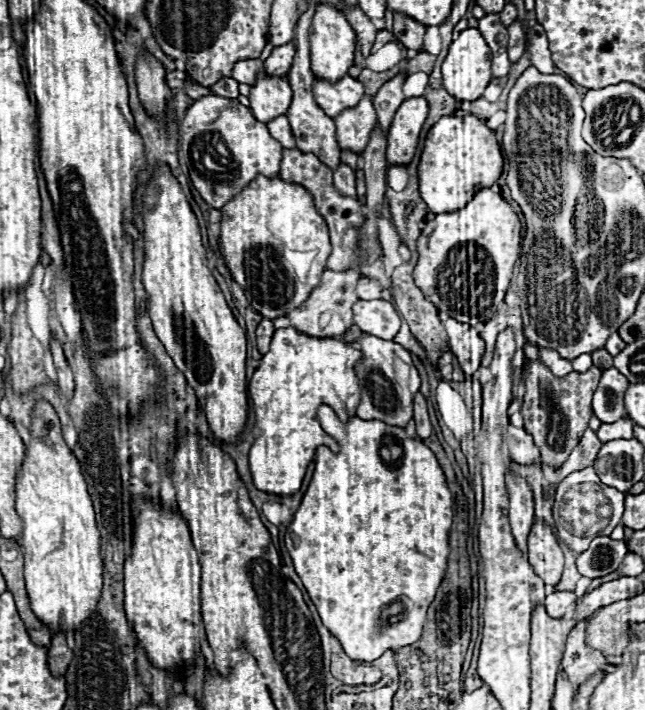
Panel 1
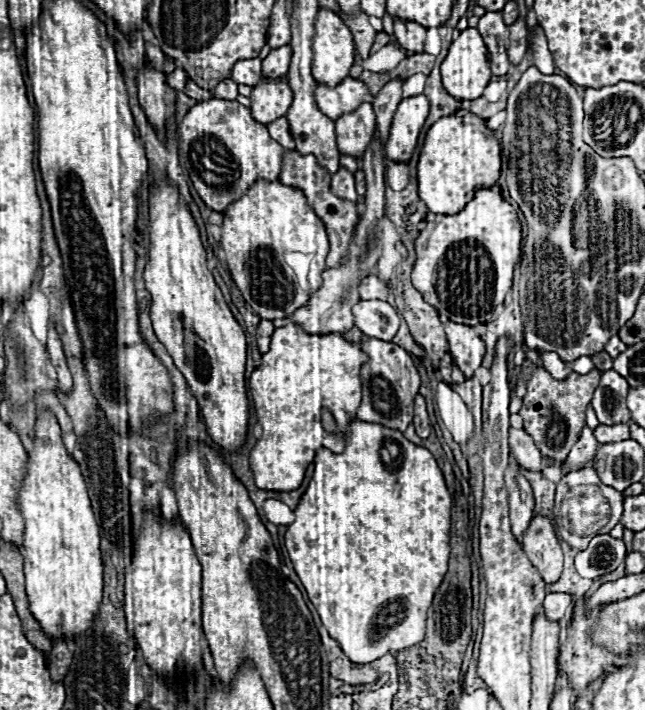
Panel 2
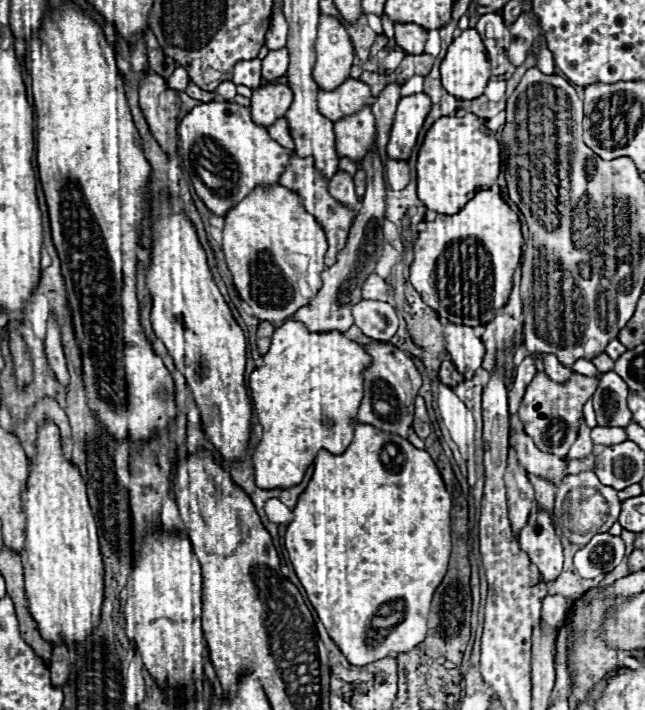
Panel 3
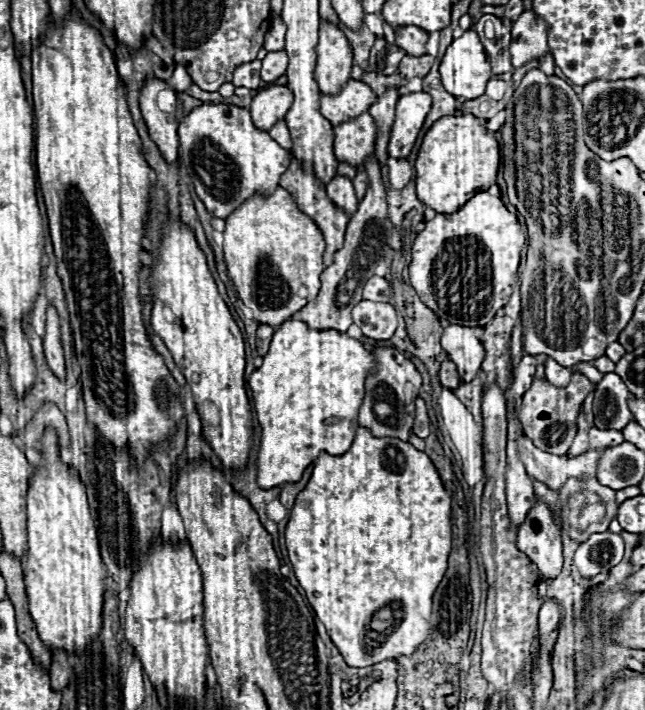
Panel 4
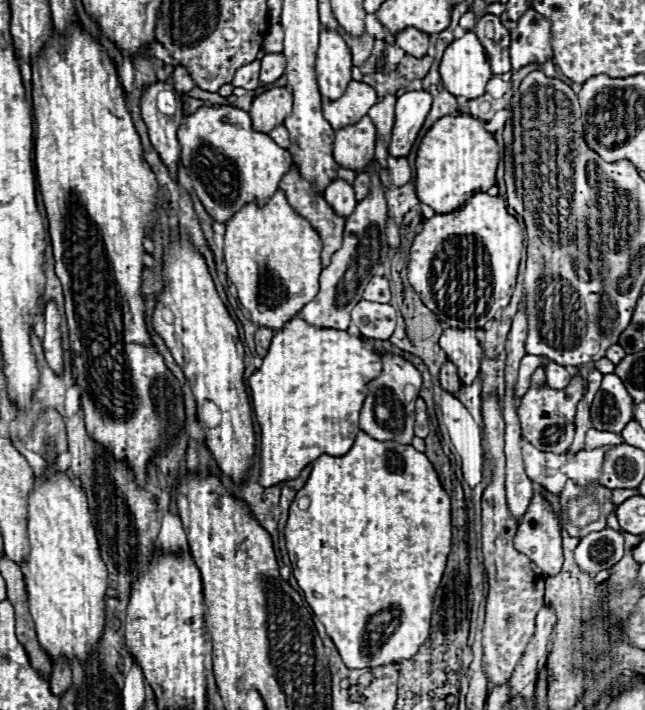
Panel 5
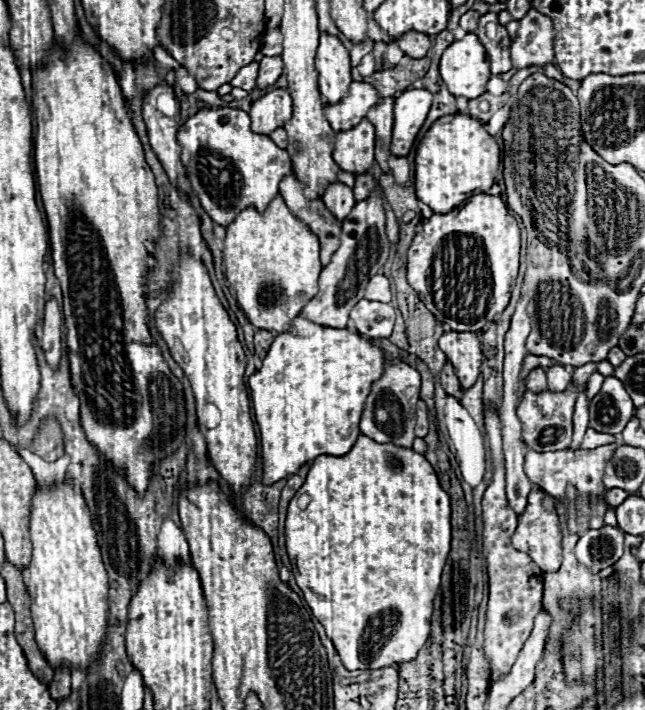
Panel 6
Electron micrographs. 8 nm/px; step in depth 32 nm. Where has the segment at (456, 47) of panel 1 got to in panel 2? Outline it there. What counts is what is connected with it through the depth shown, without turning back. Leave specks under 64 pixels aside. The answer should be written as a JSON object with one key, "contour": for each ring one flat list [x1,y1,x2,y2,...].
{"contour":[[476,28,464,30,448,48,448,56,444,58,442,66,442,84,448,90,450,96,458,100,476,100,482,96,484,88,488,86,492,74,490,74,490,60,488,60,488,48,482,42,482,36]]}

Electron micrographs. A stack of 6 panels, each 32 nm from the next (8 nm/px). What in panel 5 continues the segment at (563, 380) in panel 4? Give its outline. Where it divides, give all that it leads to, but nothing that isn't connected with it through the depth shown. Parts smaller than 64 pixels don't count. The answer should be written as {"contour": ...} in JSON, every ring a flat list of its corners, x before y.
{"contour":[[550,362,550,364,546,366,546,378,548,378,548,386,550,386,550,388,562,390,562,388,566,388,568,382,572,380,572,374,570,374,566,368,562,368,560,364]]}

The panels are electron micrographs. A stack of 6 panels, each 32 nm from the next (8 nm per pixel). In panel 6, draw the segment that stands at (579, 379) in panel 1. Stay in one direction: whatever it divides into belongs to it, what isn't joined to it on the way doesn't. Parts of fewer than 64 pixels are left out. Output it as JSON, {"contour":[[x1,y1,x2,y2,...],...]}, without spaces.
{"contour":[[574,384,566,388,564,392,550,392,544,390,540,394,526,392,520,406,516,408,518,418,522,420,522,438,524,442,534,448,536,452,556,452,570,448,572,442,572,414,574,414,574,402,576,402,578,390]]}

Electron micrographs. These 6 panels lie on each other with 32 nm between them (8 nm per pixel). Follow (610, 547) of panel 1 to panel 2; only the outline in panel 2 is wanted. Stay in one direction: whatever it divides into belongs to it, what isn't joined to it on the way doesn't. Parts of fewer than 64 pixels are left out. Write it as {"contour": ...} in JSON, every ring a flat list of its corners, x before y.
{"contour":[[598,534,592,538,586,550,580,550,574,558,576,570,582,578,598,578,616,570,626,556,624,542,610,534]]}

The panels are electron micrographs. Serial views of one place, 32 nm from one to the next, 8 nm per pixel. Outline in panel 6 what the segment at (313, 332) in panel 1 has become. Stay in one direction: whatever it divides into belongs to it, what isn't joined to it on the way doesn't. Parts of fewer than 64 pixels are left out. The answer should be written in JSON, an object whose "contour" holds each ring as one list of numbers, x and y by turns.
{"contour":[[372,194,370,198,356,202,350,216,346,216,342,222,340,248,334,252,332,262,322,268,322,274,318,280,320,290,312,298,312,302,308,302,304,310,300,312,302,318,308,318,316,324,330,326,330,328,346,328,350,308,354,308,354,304,364,298,364,288,368,280,374,274,378,274,378,270,384,266,388,258,390,242,386,238,384,224,386,224,386,216,384,216,380,194]]}

